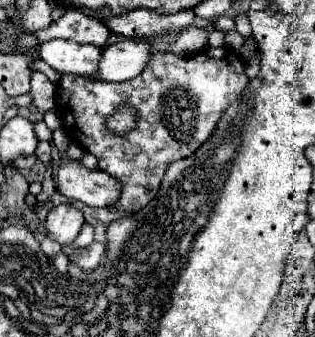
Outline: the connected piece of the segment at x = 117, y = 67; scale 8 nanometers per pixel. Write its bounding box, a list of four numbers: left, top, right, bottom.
[92,39,152,81]

